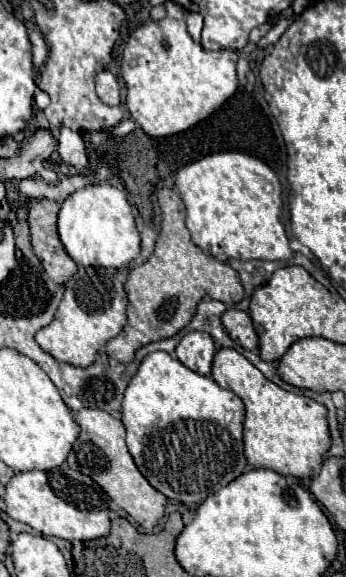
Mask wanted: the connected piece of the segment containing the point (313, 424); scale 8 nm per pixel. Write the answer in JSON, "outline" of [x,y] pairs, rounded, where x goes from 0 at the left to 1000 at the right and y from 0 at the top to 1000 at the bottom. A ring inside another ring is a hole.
{"outline":[[[636,601],[613,629],[613,657],[676,678],[711,705],[705,726],[705,789],[728,809],[786,813],[809,823],[896,830],[925,820],[931,792],[954,778],[942,705],[879,685],[850,685],[775,660],[705,615]]]}

